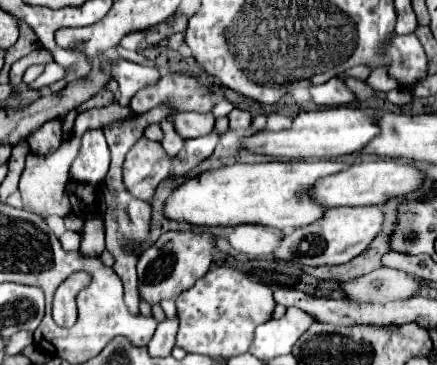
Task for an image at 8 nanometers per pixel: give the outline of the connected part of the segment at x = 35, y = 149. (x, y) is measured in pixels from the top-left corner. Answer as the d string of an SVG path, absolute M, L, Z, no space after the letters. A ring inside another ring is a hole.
M59 119L46 122L27 137L27 142L31 152L37 155L56 151L63 142L62 125Z

